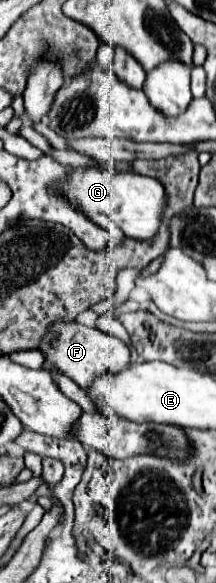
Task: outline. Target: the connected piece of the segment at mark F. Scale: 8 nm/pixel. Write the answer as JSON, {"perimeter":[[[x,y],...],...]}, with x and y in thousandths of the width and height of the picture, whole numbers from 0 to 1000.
{"perimeter":[[[255,552],[227,559],[227,573],[245,576],[236,583],[218,580],[218,573],[199,576],[181,600],[208,607],[208,617],[227,628],[245,628],[273,642],[301,642],[319,648],[338,648],[375,666],[403,666],[449,642],[477,638],[560,638],[579,635],[606,617],[597,617],[597,597],[532,576],[505,576],[449,563],[403,563],[366,552]]]}

